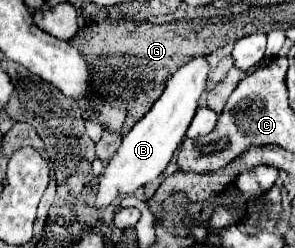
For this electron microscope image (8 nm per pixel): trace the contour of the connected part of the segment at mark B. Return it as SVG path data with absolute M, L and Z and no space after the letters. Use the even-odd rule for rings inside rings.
M198 58L198 60L190 60L188 64L184 64L166 82L164 94L154 102L150 112L144 114L144 118L140 118L128 134L124 134L118 152L110 158L98 182L96 200L94 200L94 206L98 210L104 210L106 206L110 206L116 198L120 198L120 194L132 194L140 186L150 184L166 170L176 148L182 144L186 128L190 126L190 120L198 108L198 98L204 92L206 76L210 72L208 68L210 68L208 58Z

